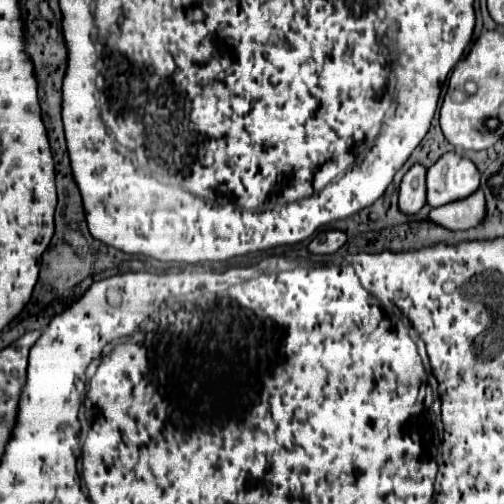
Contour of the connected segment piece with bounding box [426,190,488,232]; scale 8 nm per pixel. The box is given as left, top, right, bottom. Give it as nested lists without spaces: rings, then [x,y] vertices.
[[[478,190],[474,192],[474,196],[468,196],[466,200],[458,200],[456,204],[432,208],[426,220],[430,220],[436,226],[456,232],[456,230],[468,230],[468,228],[480,226],[486,214],[488,214],[486,200],[482,196],[482,190]]]

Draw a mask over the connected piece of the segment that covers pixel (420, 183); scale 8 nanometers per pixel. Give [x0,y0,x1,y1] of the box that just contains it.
[398,166,426,216]

